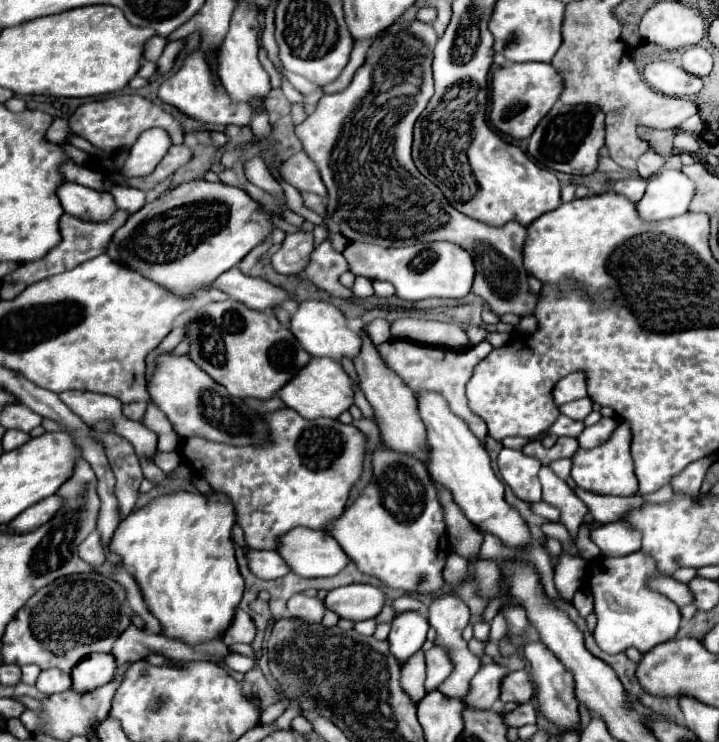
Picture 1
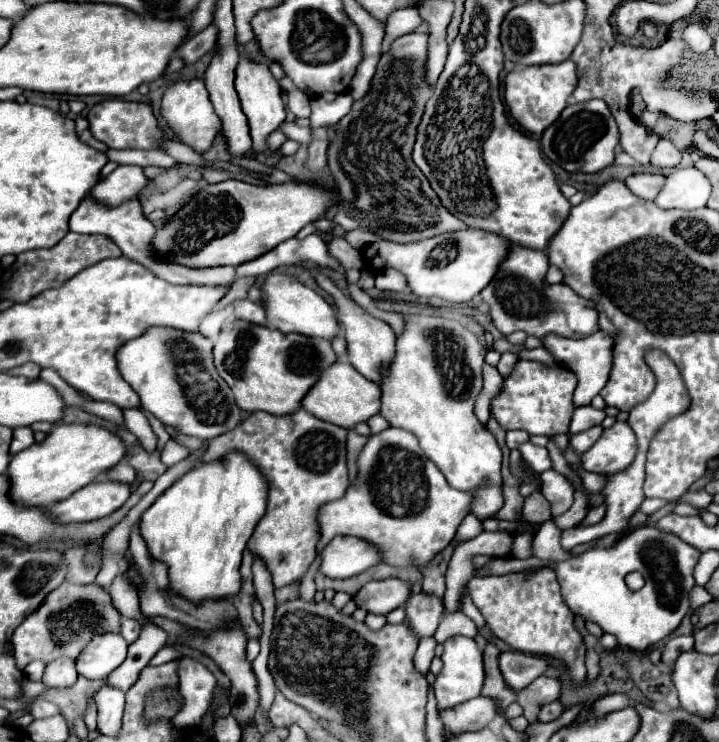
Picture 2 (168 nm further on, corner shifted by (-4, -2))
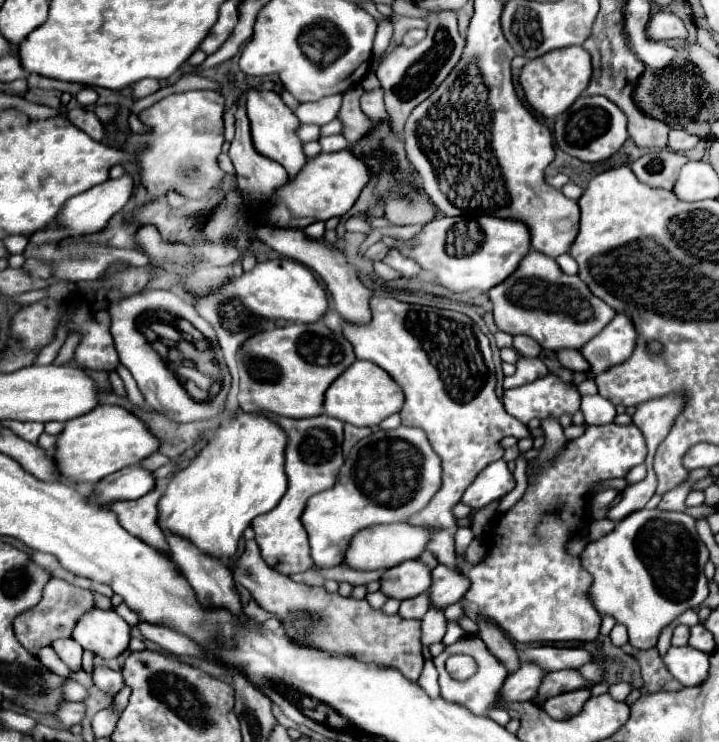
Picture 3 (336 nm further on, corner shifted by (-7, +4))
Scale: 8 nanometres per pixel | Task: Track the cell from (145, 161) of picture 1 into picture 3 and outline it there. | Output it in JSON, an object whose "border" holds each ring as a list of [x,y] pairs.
{"border":[[[123,174],[121,178],[117,180],[105,180],[93,188],[89,188],[87,192],[79,194],[79,196],[73,196],[71,200],[67,200],[67,204],[63,206],[61,214],[57,216],[57,222],[53,222],[49,228],[41,230],[41,232],[35,232],[31,236],[29,242],[33,244],[43,244],[43,242],[57,242],[57,240],[65,240],[65,238],[79,238],[79,236],[87,236],[87,234],[95,234],[99,230],[105,228],[107,220],[117,214],[131,198],[133,194],[133,178],[129,174]]]}

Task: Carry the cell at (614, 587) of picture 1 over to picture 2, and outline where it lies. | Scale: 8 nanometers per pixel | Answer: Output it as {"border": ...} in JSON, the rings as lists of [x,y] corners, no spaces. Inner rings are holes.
{"border":[[[644,524],[644,526],[636,526],[636,528],[630,528],[628,532],[624,532],[610,548],[592,548],[580,556],[558,562],[556,574],[558,574],[558,582],[562,586],[564,602],[574,614],[582,616],[584,620],[592,620],[604,632],[614,634],[618,638],[618,646],[630,648],[634,652],[646,652],[650,646],[654,646],[660,640],[664,640],[666,636],[670,636],[678,628],[678,624],[682,622],[686,612],[690,610],[688,594],[696,586],[692,572],[694,572],[698,558],[700,558],[700,552],[696,548],[692,548],[690,544],[686,544],[684,540],[680,540],[676,534],[668,534],[668,532],[658,530],[656,526]],[[634,570],[638,570],[646,580],[644,588],[640,588],[638,592],[628,590],[628,586],[624,582],[626,574],[630,574]]]}

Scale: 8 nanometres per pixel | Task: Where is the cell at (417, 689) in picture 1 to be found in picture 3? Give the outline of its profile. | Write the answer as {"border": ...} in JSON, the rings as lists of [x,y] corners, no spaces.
{"border":[[[429,608],[427,614],[421,620],[421,626],[423,626],[421,642],[423,642],[423,646],[431,646],[431,644],[437,644],[437,642],[443,640],[447,620],[445,620],[445,616],[443,616],[441,610]]]}

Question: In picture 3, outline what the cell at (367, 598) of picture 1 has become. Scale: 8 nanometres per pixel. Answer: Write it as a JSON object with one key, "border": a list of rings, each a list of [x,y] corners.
{"border":[[[407,560],[399,566],[393,566],[381,576],[381,592],[387,598],[407,600],[419,596],[431,584],[431,570],[419,560]]]}

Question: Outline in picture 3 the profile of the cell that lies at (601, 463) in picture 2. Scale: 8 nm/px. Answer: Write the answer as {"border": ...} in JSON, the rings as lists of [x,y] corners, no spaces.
{"border":[[[635,424],[619,426],[587,426],[585,434],[577,440],[565,444],[561,454],[555,458],[551,468],[539,470],[533,478],[533,484],[527,486],[523,498],[509,508],[503,516],[499,516],[495,528],[487,536],[487,556],[481,564],[473,566],[467,572],[471,582],[465,600],[477,606],[477,612],[487,620],[495,622],[513,642],[591,642],[599,636],[601,614],[595,610],[593,602],[585,594],[591,582],[591,576],[585,574],[577,556],[569,556],[565,552],[565,544],[575,528],[581,524],[581,514],[585,512],[587,494],[593,484],[607,478],[623,478],[633,466],[643,464],[647,456],[645,436]]]}

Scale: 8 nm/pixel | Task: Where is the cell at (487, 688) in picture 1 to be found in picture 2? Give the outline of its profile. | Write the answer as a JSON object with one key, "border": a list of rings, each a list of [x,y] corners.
{"border":[[[508,650],[500,654],[500,670],[504,680],[518,692],[532,684],[538,676],[542,676],[548,668],[548,662],[544,658]]]}

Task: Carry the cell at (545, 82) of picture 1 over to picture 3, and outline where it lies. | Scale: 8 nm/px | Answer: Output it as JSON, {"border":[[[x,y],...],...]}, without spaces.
{"border":[[[571,46],[565,50],[553,50],[541,58],[529,60],[519,74],[519,84],[525,92],[529,106],[539,112],[543,118],[557,118],[567,110],[579,94],[587,88],[591,78],[591,56],[581,46]]]}

